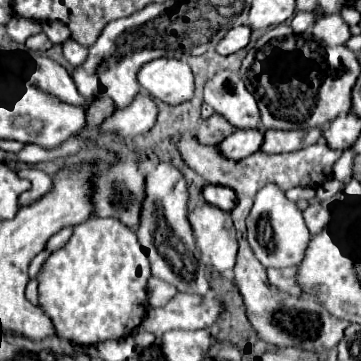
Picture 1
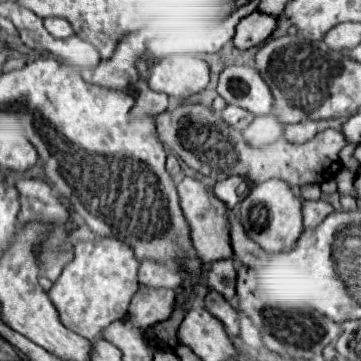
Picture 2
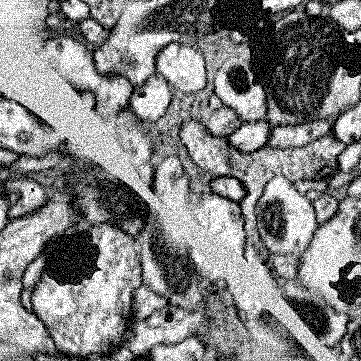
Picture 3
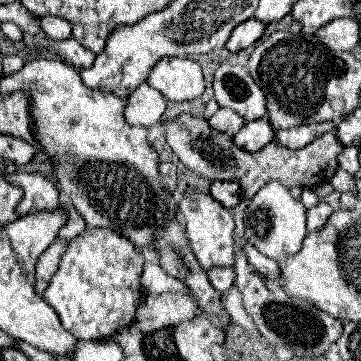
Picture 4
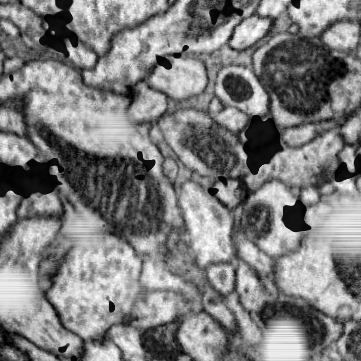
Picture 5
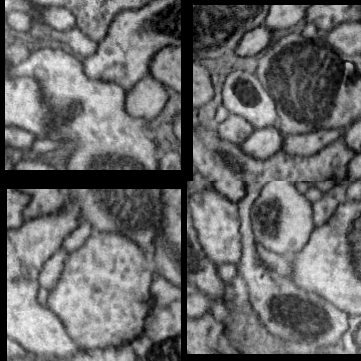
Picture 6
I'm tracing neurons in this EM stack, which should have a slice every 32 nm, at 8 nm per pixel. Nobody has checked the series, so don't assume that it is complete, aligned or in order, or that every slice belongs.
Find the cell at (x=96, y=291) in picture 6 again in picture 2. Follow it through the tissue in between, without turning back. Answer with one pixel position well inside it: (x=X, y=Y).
(x=96, y=288)

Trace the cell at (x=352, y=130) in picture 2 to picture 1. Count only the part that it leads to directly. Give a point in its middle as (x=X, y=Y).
(x=344, y=131)

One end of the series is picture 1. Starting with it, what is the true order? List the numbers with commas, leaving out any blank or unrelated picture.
1, 3, 6, 4, 5, 2

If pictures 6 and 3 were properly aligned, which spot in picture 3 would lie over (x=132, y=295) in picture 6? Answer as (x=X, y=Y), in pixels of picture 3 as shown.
(x=112, y=301)

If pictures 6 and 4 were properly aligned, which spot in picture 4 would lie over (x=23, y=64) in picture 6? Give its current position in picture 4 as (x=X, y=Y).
(x=18, y=75)

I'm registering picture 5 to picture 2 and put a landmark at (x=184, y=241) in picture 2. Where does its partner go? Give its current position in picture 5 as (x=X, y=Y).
(x=184, y=241)

